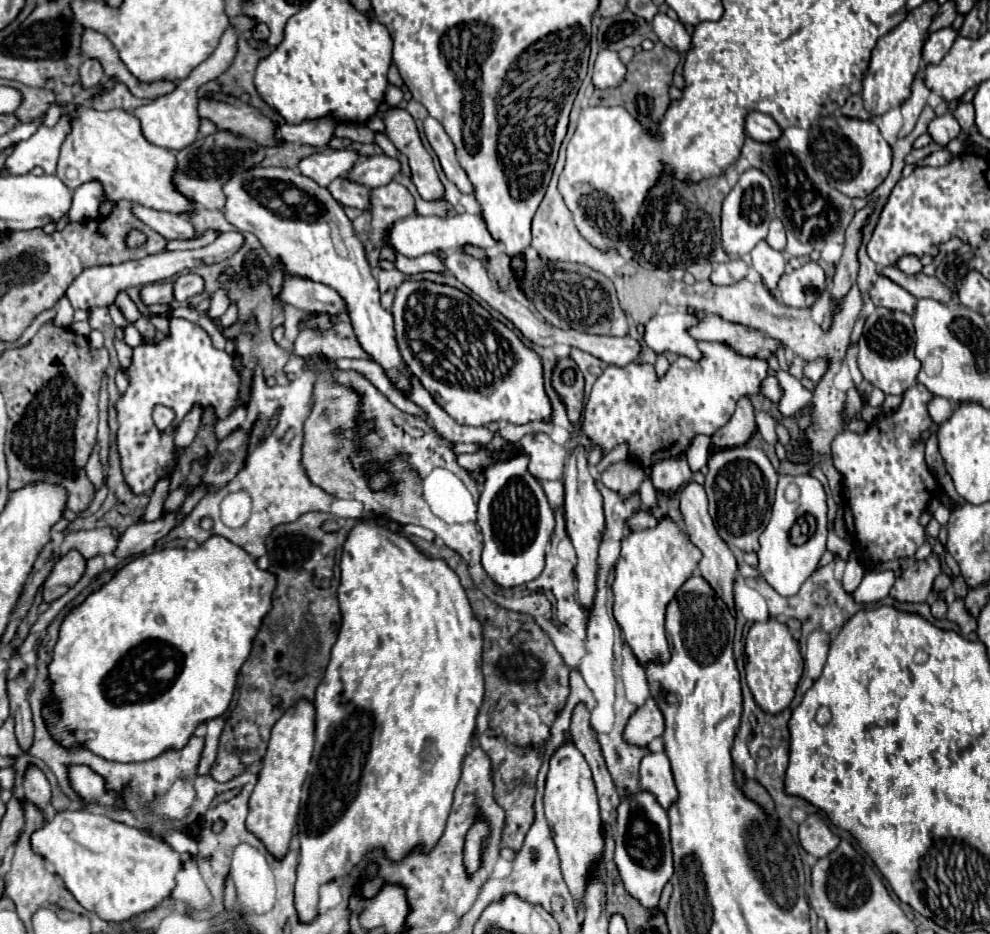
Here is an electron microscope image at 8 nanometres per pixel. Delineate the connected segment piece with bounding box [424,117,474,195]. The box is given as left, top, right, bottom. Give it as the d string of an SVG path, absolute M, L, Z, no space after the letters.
M428 117L428 119L424 119L424 133L426 133L434 153L438 155L446 177L460 189L460 193L470 193L472 195L474 193L474 185L470 183L466 171L460 167L460 163L456 159L454 143L448 139L444 127L436 119Z

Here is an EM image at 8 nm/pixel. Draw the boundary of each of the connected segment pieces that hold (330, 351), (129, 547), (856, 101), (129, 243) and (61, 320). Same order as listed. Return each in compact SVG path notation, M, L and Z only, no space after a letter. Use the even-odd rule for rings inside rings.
M344 317L340 319L340 335L332 335L332 331L300 331L300 335L294 341L294 355L328 355L330 359L368 359L368 355L360 351L360 345L352 335L352 325L344 321ZM344 335L348 335L348 339L344 339Z
M168 513L166 517L160 517L160 519L154 521L154 523L146 523L146 521L134 523L134 525L130 525L130 527L122 533L114 555L116 555L118 559L126 559L126 557L130 557L130 555L144 553L144 551L152 549L154 543L156 543L158 539L162 539L172 527L176 527L174 513Z
M852 95L852 99L848 99L846 105L840 111L842 111L842 115L848 115L848 117L872 119L872 115L864 109L864 103L862 103L862 97L860 95Z
M132 229L128 235L126 235L126 247L130 247L130 249L138 249L138 247L142 247L146 243L146 235L142 233L142 231L138 231L138 229Z
M60 299L58 313L56 313L56 317L52 319L52 323L54 323L56 327L70 327L70 325L72 325L72 315L74 315L74 309L72 309L72 305L68 303L68 299Z

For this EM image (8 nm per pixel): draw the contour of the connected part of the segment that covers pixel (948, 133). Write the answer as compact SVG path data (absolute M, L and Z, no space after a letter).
M946 113L942 117L934 117L934 121L928 127L928 133L932 135L934 143L938 143L942 147L946 147L952 139L956 139L960 135L960 131L962 129L952 113Z

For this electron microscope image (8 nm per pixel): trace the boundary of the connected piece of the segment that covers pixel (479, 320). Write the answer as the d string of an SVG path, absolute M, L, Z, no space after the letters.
M404 281L394 295L392 315L396 325L396 343L400 347L404 363L418 377L424 389L430 391L434 401L458 423L480 427L490 421L528 423L528 421L550 421L550 401L544 393L542 361L540 357L524 347L514 331L494 319L480 303L466 293L438 285L432 281Z

